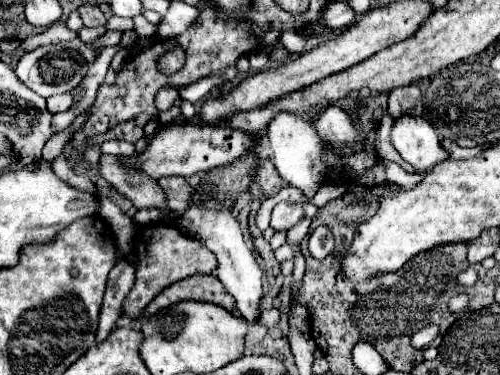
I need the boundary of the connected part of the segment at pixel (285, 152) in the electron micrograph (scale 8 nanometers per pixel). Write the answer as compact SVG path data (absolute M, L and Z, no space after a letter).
M278 114L268 124L266 136L270 140L270 146L274 152L274 166L280 174L280 178L286 180L290 186L302 190L302 194L306 198L314 198L316 192L320 190L320 182L324 180L324 176L328 172L328 164L324 160L326 144L318 136L316 128L304 118L296 118L292 114Z

